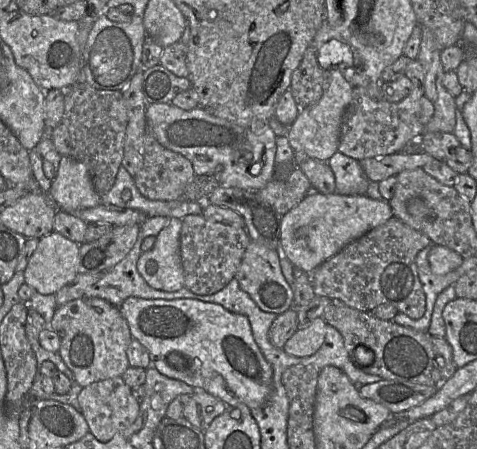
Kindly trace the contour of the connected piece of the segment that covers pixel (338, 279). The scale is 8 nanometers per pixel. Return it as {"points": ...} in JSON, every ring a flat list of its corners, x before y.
{"points":[[392,217,360,238,346,245,331,258,324,261,312,273,312,284,316,296,340,301,359,311,370,312,381,304,390,304,398,312,412,319,419,319,425,312,425,294,417,273,415,259,417,254,431,244,431,240,396,217]]}

